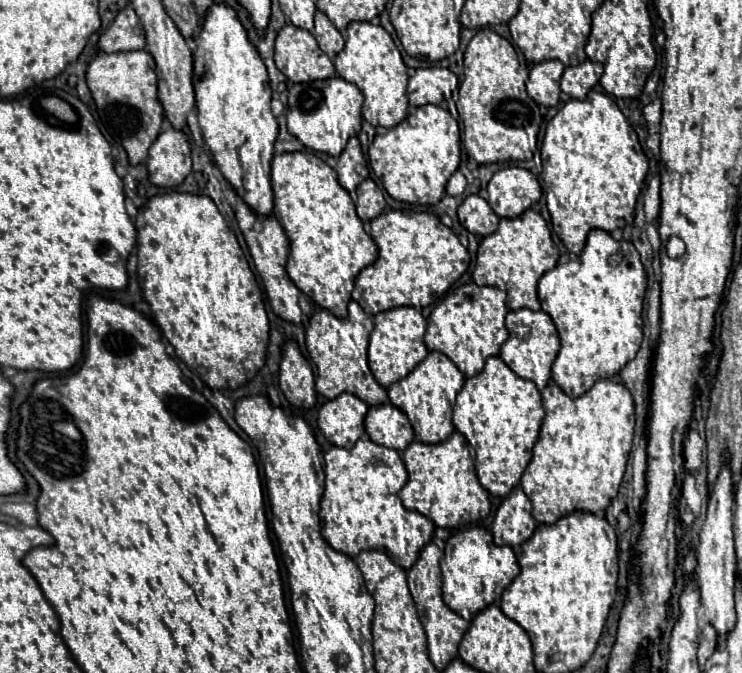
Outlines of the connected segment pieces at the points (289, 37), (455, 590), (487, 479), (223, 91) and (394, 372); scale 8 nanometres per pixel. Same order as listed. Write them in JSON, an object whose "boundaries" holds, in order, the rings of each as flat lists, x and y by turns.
{"boundaries":[[[286,24,278,32,274,62,290,82,326,80,336,76,332,60,320,50,316,38,294,24]],[[468,528,446,542,442,568,442,598,464,620,472,620,480,610,500,602,502,592,520,574,518,560,508,546,496,546,492,534,484,528]],[[498,356,488,358,486,366,480,374,466,378,464,388,460,390,460,394,456,398,454,426,460,434,466,436,466,440,470,442,470,446,476,452,476,474,486,492,490,492,492,496,506,498,520,484,520,478,532,460,532,448,538,442,542,418,544,418,544,406,542,406,542,396,540,396,536,384,516,376]],[[214,4,204,20,202,30,196,32,196,54,194,54,194,90,196,90,196,114,206,146,214,164,224,174,226,182,236,190,236,194,254,210,258,216,272,216,274,196,270,184,270,164,274,156,274,142,278,138,278,122,270,112,270,84,264,62,260,60,256,48,250,44,246,30,236,18,232,8,224,4]],[[400,306,376,314,368,346,368,364,380,386,388,388,390,384,406,378,428,356,428,350,424,346,424,332,426,318,412,306]]]}

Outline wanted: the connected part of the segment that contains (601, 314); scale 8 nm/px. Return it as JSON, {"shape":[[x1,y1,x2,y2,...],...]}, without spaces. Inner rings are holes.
{"shape":[[592,230,586,240,584,252,578,260,556,266,554,270,546,272,538,282,538,300,542,310,554,320,554,326,560,336,560,352,552,366,554,382,564,390,564,394,578,398,586,394,598,380,606,380,616,376,630,360,634,360,636,352,640,350,642,342,642,308,646,296,646,274,640,262,636,248,630,242,616,242,604,230],[624,248,624,262,618,266,608,264,608,256]]}

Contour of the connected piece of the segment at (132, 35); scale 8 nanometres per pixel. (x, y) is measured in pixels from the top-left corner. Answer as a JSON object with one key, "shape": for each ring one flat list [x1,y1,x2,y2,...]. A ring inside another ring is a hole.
{"shape":[[126,6,114,22,100,34,98,40,100,50,104,52,132,52,144,50,146,36,140,18,136,16,132,6]]}

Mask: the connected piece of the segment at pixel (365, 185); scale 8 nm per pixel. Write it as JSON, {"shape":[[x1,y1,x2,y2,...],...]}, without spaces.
{"shape":[[364,180,358,186,358,200,356,200,356,210,362,222,370,222,372,218,380,216,386,208,386,200,382,190,374,184,374,180]]}

